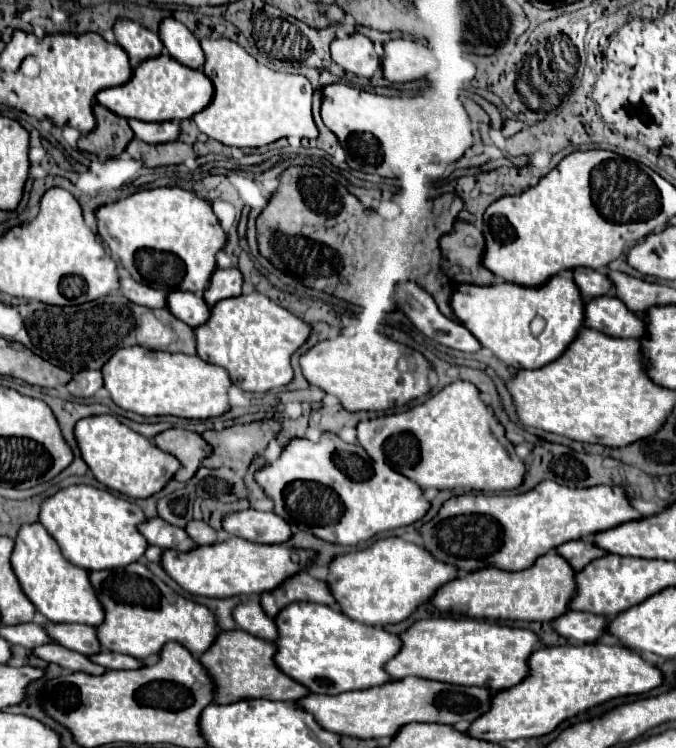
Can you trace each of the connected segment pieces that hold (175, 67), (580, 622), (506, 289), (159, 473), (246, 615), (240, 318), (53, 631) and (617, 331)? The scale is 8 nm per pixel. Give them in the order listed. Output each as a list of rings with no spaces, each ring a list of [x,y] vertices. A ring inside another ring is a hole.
[[[160,55],[154,59],[148,59],[140,63],[140,67],[134,69],[134,75],[128,83],[120,87],[104,89],[96,95],[98,103],[108,107],[112,113],[126,117],[126,119],[138,119],[148,123],[160,123],[160,121],[184,121],[202,111],[206,105],[210,105],[214,95],[212,81],[204,75],[204,71],[188,69],[180,65],[176,59],[168,55]]]
[[[568,611],[552,621],[552,625],[562,637],[574,639],[578,643],[596,643],[604,633],[608,633],[606,617],[580,611]]]
[[[556,275],[540,287],[520,287],[514,283],[502,283],[502,281],[490,287],[458,285],[450,305],[456,317],[462,321],[462,325],[476,339],[480,339],[486,349],[490,349],[500,361],[504,361],[512,369],[540,369],[556,361],[584,327],[584,299],[580,295],[580,289],[576,289],[576,283],[572,281],[572,277],[564,277],[564,275]]]
[[[94,415],[80,419],[76,423],[76,439],[80,443],[82,459],[88,463],[94,477],[108,489],[120,491],[134,499],[144,499],[160,493],[180,469],[180,463],[174,455],[158,449],[146,437],[122,425],[112,415]]]
[[[254,597],[246,603],[240,603],[234,609],[234,619],[238,623],[240,629],[244,629],[246,633],[266,639],[266,641],[274,641],[276,639],[276,623],[272,617],[268,617],[260,605],[260,601],[256,601]]]
[[[252,291],[248,295],[218,301],[212,307],[210,321],[194,331],[198,341],[198,355],[204,361],[224,367],[236,387],[254,393],[268,393],[292,381],[294,371],[290,357],[306,343],[312,325],[288,309],[276,305],[270,297]]]
[[[48,623],[48,633],[60,645],[78,651],[82,655],[96,655],[102,651],[102,645],[96,637],[96,629],[90,625],[54,625]]]
[[[604,295],[586,303],[586,327],[610,337],[640,339],[646,333],[642,317],[632,313],[618,297]]]

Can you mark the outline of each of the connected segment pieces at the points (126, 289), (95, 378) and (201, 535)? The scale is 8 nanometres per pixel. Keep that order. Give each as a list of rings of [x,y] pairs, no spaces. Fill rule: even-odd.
[[[122,277],[120,285],[122,285],[124,297],[128,297],[136,305],[144,305],[144,307],[150,307],[150,309],[166,307],[166,293],[162,293],[162,291],[150,289],[148,285],[134,281],[132,277]]]
[[[82,371],[74,375],[74,379],[68,383],[68,391],[76,397],[94,397],[102,385],[104,385],[102,371]]]
[[[190,521],[186,527],[186,533],[192,537],[196,545],[212,545],[216,543],[216,531],[208,527],[204,521]]]

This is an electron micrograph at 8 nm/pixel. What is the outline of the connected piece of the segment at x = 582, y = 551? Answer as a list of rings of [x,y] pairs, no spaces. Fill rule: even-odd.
[[[586,539],[568,541],[568,543],[560,545],[556,551],[558,551],[564,559],[568,559],[570,565],[572,565],[576,571],[584,569],[584,565],[588,565],[590,561],[608,555],[604,549],[600,549],[598,545],[594,545],[592,541],[586,541]]]

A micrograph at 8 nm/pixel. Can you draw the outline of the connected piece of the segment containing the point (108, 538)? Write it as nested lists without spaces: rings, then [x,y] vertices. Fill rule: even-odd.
[[[72,485],[58,491],[42,503],[40,511],[40,523],[58,541],[62,555],[88,571],[118,569],[140,561],[148,547],[144,535],[138,533],[138,525],[144,521],[146,515],[136,503],[90,485]]]

